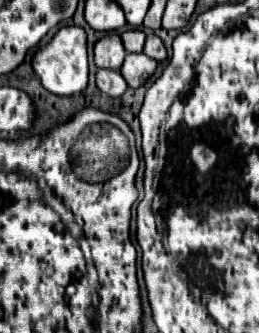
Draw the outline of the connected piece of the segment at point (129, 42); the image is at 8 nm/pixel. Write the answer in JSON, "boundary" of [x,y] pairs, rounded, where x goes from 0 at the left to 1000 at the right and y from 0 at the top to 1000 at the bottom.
{"boundary":[[[494,90],[494,96],[471,96],[471,132],[479,132],[486,156],[548,156],[556,114],[564,114],[564,102],[541,96],[541,90]]]}

